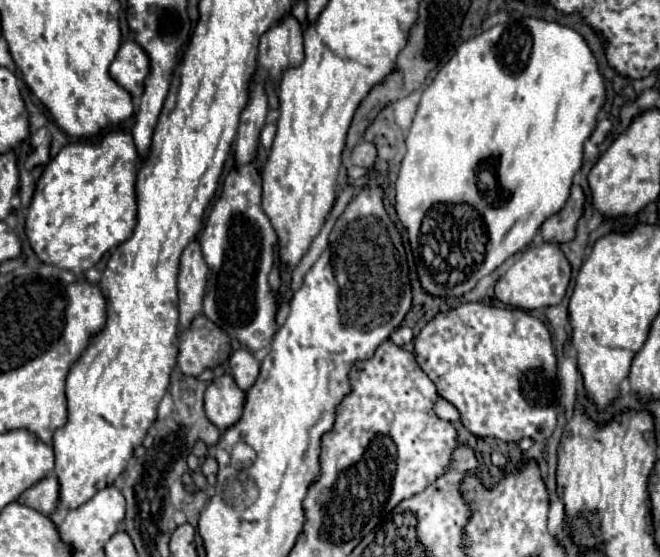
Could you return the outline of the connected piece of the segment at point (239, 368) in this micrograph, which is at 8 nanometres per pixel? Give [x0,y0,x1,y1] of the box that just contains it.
[230,349,260,391]

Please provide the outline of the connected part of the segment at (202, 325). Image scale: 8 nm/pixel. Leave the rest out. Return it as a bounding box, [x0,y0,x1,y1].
[176,315,230,377]

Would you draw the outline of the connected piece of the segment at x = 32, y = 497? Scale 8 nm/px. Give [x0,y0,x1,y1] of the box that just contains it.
[18,475,58,515]

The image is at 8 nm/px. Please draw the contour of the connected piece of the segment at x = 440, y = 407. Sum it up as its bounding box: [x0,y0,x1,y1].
[434,399,460,423]

